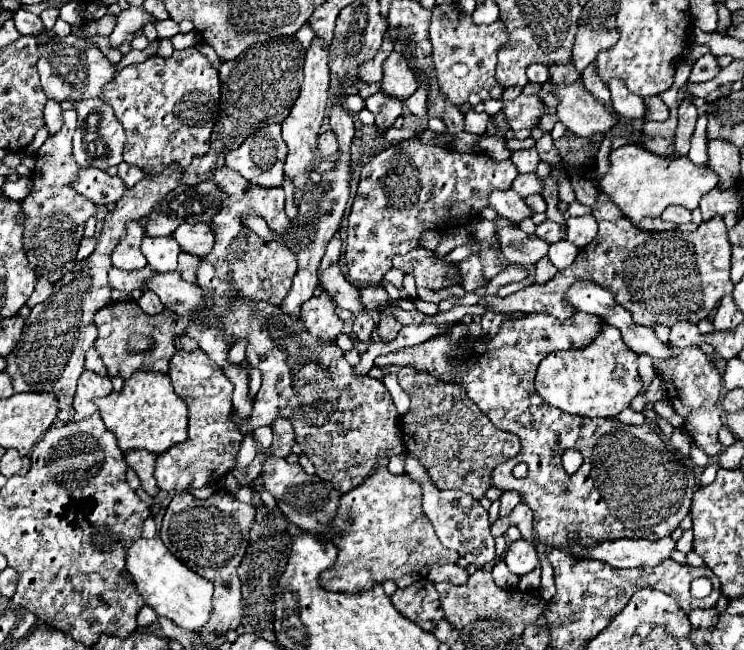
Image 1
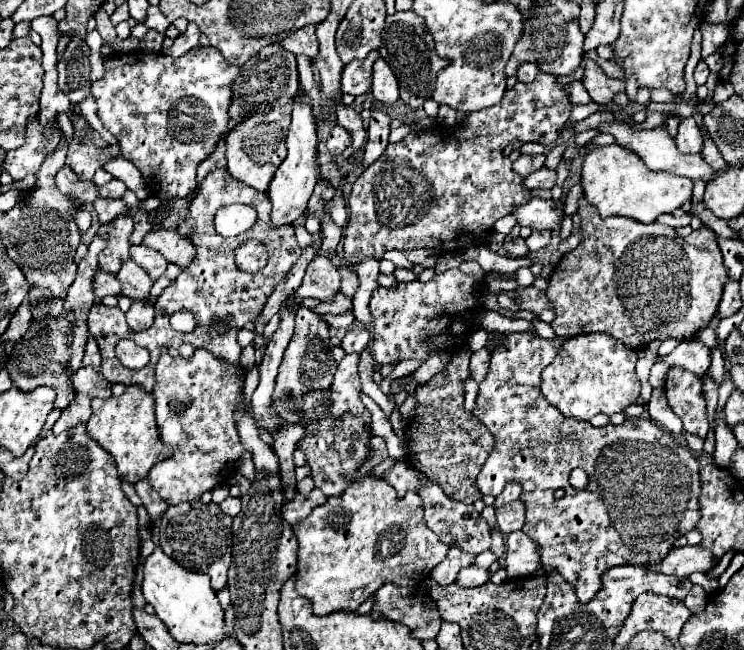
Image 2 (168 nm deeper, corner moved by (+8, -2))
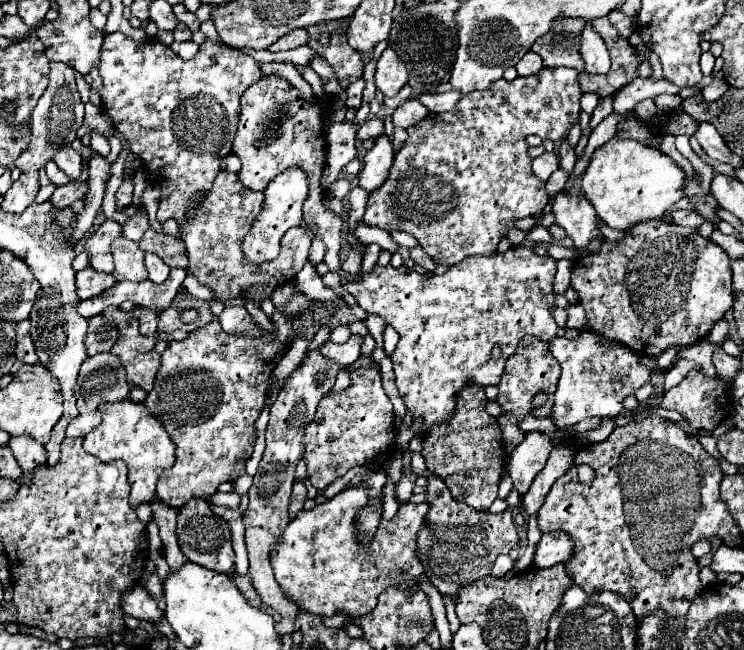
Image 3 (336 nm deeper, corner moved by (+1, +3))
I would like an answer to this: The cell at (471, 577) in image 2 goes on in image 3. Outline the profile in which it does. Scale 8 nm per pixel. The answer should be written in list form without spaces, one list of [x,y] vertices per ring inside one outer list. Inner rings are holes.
[[[499,556],[499,558],[495,560],[495,564],[493,564],[491,576],[493,576],[493,578],[505,576],[505,574],[513,568],[513,562],[515,562],[515,560],[511,560],[511,556]]]

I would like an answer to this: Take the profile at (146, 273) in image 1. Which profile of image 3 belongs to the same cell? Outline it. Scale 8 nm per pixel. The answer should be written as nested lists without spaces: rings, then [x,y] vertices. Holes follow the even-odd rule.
[[[91,266],[83,268],[77,272],[77,294],[81,300],[87,300],[87,298],[93,298],[97,294],[101,294],[103,290],[115,286],[117,280],[113,278],[113,274],[107,274],[107,272],[99,272]]]

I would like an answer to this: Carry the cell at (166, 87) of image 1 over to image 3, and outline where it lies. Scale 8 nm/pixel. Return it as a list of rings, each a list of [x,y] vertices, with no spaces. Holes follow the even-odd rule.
[[[117,32],[105,36],[99,74],[103,76],[103,108],[111,116],[113,126],[127,138],[129,150],[141,156],[143,168],[161,188],[157,220],[165,222],[167,218],[175,218],[183,222],[189,198],[197,192],[209,192],[219,172],[221,158],[231,152],[239,122],[239,98],[251,84],[263,78],[259,64],[251,56],[213,40],[205,40],[191,60],[183,60],[157,40],[135,42]]]

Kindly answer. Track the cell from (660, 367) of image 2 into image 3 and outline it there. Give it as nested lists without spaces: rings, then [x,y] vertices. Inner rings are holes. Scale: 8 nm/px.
[[[701,340],[699,344],[681,348],[681,356],[677,358],[677,362],[681,360],[693,360],[695,364],[699,364],[699,370],[709,376],[709,378],[719,378],[715,366],[711,364],[711,356],[715,352],[715,348],[719,348],[721,344],[707,344],[707,340]]]

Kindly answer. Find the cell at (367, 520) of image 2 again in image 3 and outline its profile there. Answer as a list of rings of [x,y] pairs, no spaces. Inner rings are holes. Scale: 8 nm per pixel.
[[[351,486],[331,500],[299,512],[283,530],[281,542],[273,548],[271,560],[275,580],[281,584],[285,594],[307,612],[319,616],[335,616],[341,612],[351,618],[363,616],[377,606],[377,598],[383,590],[425,574],[415,544],[431,504],[401,504],[395,518],[381,518],[375,536],[363,544],[359,542],[355,516],[367,508],[367,504],[369,486]]]

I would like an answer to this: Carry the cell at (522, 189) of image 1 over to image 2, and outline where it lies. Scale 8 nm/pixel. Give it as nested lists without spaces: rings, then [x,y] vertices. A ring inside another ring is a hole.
[[[542,167],[538,169],[536,173],[530,173],[526,179],[524,179],[524,185],[528,189],[552,189],[556,185],[556,169],[548,169],[548,167]]]

